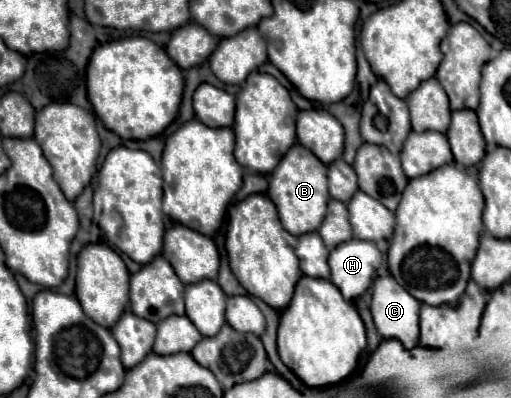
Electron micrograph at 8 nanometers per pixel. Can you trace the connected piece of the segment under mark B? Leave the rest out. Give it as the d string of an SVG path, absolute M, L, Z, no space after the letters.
M294 144L284 154L284 158L280 160L280 164L270 174L268 180L270 180L268 196L276 204L282 226L292 236L300 236L300 234L314 232L320 228L320 222L324 220L326 206L330 200L328 178L326 178L326 166L310 150L304 150L304 146Z

